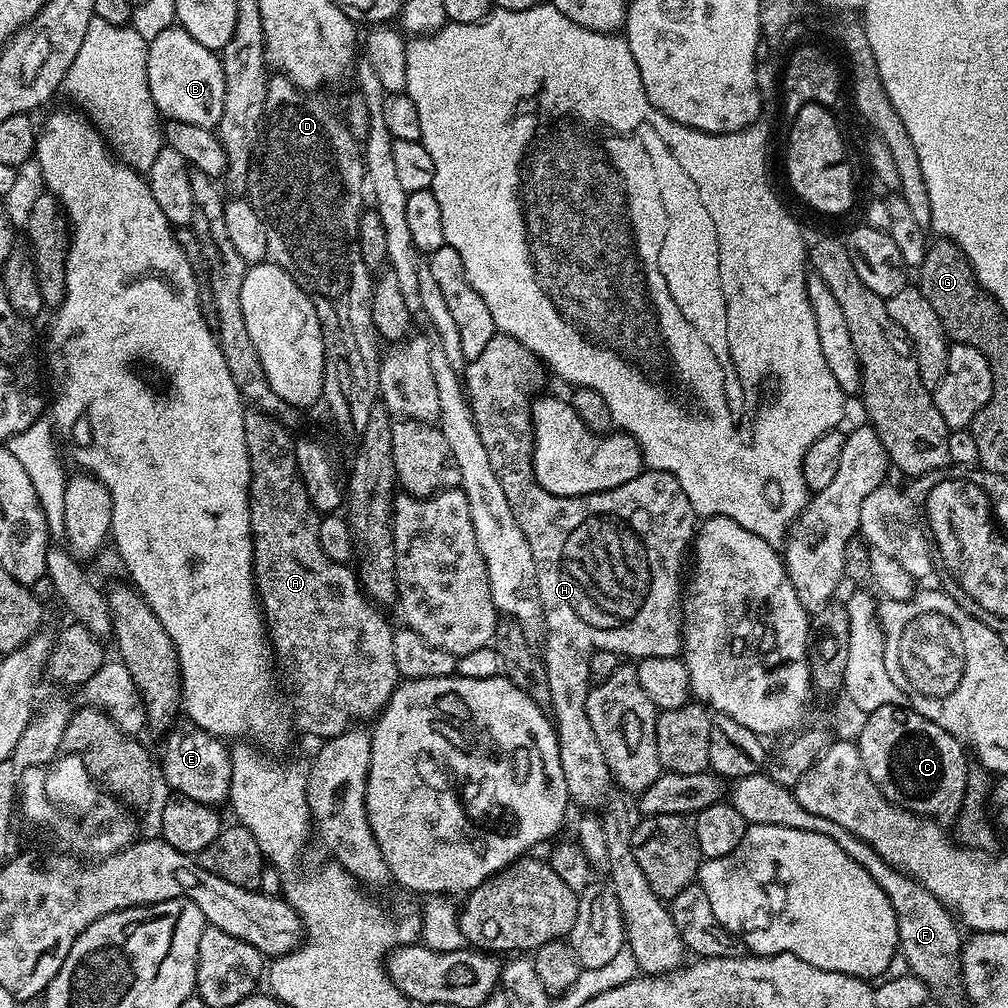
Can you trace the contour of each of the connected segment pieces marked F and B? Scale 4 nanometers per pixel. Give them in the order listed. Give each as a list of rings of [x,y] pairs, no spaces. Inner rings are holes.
[[[758,771],[753,776],[738,776],[731,781],[732,796],[730,802],[746,823],[761,824],[762,826],[786,826],[794,830],[806,830],[814,834],[822,834],[830,838],[838,846],[842,846],[844,853],[858,866],[862,866],[882,886],[886,898],[890,898],[890,906],[894,906],[894,914],[898,922],[899,955],[909,964],[911,975],[917,976],[922,984],[932,991],[937,997],[942,995],[961,995],[962,969],[960,967],[960,950],[962,947],[961,925],[955,915],[949,912],[947,906],[938,902],[930,890],[910,878],[906,873],[899,872],[890,866],[883,858],[869,846],[862,842],[850,830],[838,826],[838,822],[830,822],[830,818],[818,818],[818,814],[810,814],[796,798],[795,791],[786,786],[778,786],[763,771]]]
[[[167,28],[158,38],[148,41],[146,74],[154,106],[165,121],[190,122],[190,126],[210,129],[219,125],[224,101],[220,56],[213,49],[202,46],[202,42],[190,38],[184,28]]]

